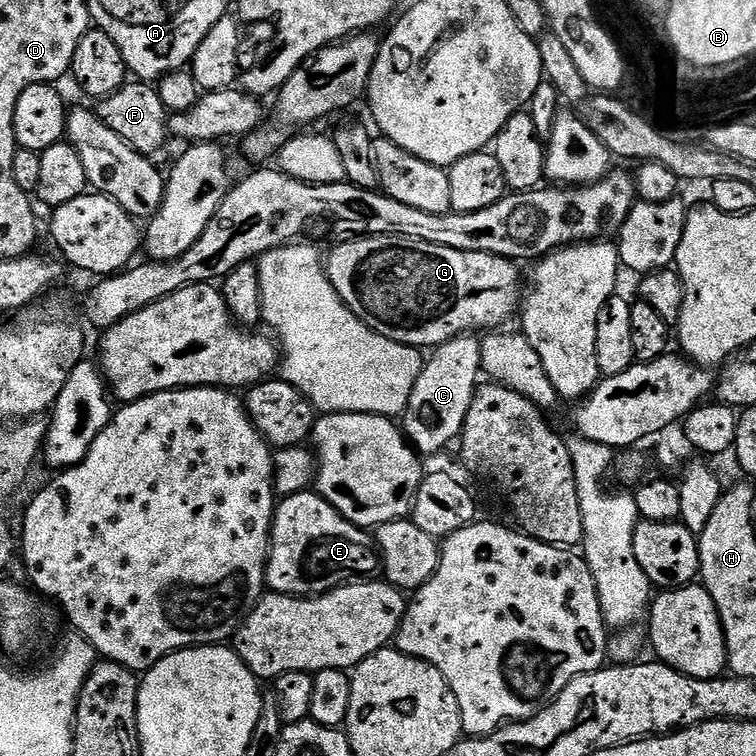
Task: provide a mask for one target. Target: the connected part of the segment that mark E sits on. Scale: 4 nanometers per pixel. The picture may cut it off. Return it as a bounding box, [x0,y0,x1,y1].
[266,492,381,596]

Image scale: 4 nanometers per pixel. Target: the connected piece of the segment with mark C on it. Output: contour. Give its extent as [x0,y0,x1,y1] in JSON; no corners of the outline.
[402,335,481,456]

